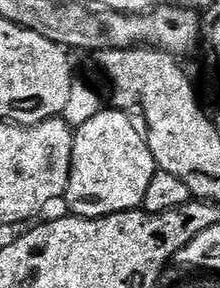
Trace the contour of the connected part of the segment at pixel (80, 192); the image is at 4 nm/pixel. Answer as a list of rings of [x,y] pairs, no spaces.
[[[102,109],[74,130],[69,184],[63,196],[63,203],[72,214],[98,219],[111,213],[135,211],[147,197],[147,185],[151,185],[151,177],[158,171],[157,162],[151,157],[138,124],[128,118],[132,119],[124,111]]]

